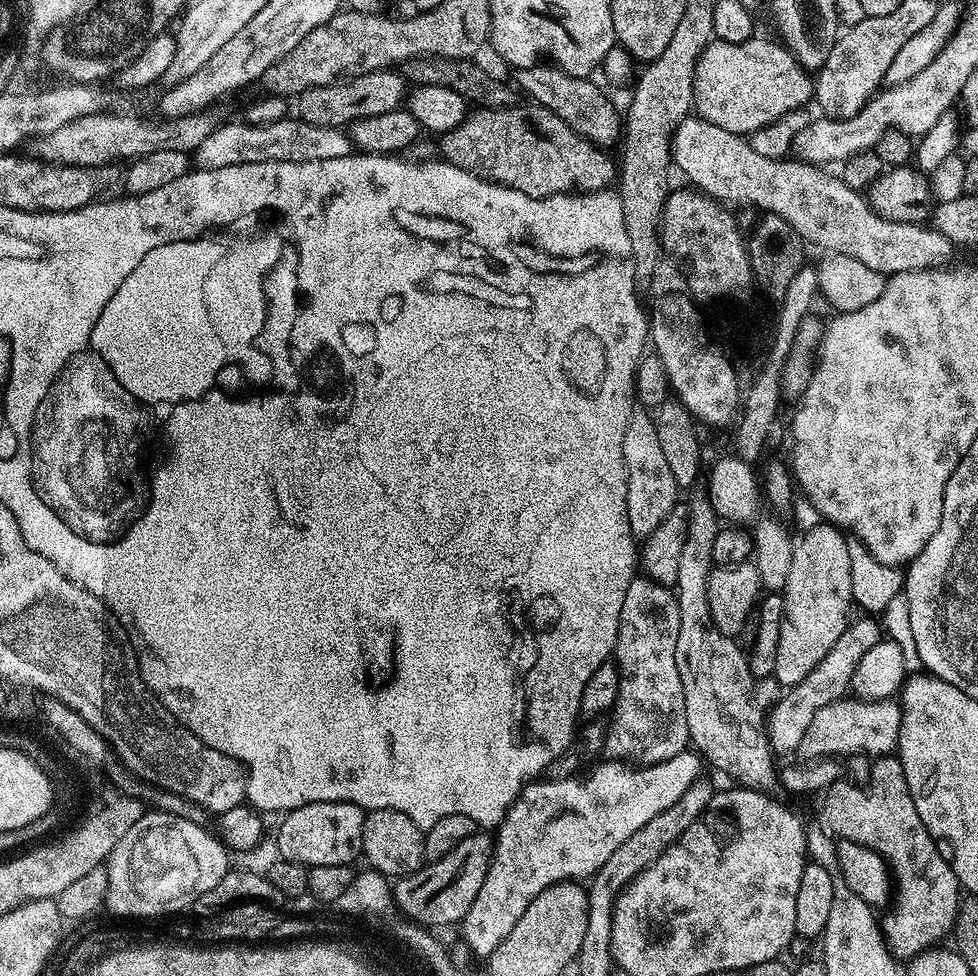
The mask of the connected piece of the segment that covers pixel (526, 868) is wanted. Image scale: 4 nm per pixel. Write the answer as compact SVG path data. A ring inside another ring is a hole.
M692 750L674 754L674 758L666 758L666 762L643 766L633 766L615 758L605 761L605 764L597 763L589 776L577 774L565 780L550 780L550 798L538 798L538 808L534 808L536 830L530 826L530 844L493 847L492 861L486 870L482 890L478 890L478 898L474 898L471 910L462 921L464 944L474 955L487 958L491 952L498 950L498 942L514 930L518 918L526 914L526 906L530 906L530 902L534 902L534 898L538 898L538 894L547 888L565 883L566 874L572 874L572 882L584 882L595 876L606 858L610 858L610 854L614 854L614 850L618 850L630 834L642 830L642 826L646 826L650 818L662 814L662 810L670 810L670 806L674 806L674 802L686 794L688 787L702 776L701 757Z

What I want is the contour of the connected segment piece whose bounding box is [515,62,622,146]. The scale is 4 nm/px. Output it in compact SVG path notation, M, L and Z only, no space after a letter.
M548 62L534 64L530 68L521 68L515 73L515 87L525 92L539 107L550 110L570 126L582 138L592 144L612 146L622 136L622 116L616 113L614 105L608 101L608 96L595 84L595 79L586 76L567 76L560 68Z

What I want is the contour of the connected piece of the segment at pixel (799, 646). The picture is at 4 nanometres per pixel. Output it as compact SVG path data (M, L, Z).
M821 522L815 527L807 529L804 536L792 545L793 561L790 564L790 574L787 575L786 584L782 595L784 598L784 617L778 634L778 658L774 658L774 670L772 676L781 684L781 689L787 690L794 687L822 658L830 651L830 646L842 638L842 634L848 629L850 615L848 608L852 603L852 575L850 574L850 550L845 535L833 525Z

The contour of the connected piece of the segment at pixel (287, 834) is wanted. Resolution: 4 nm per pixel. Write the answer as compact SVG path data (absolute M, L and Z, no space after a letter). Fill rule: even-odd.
M310 802L297 804L293 812L287 813L276 832L276 848L279 859L302 864L310 869L314 866L352 864L355 856L361 855L362 826L366 815L363 807L350 802Z

